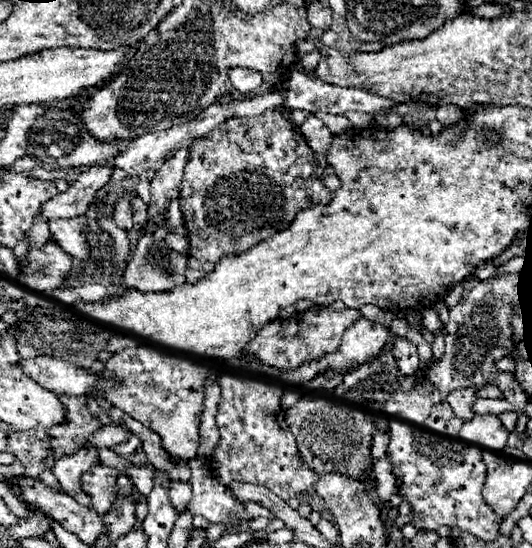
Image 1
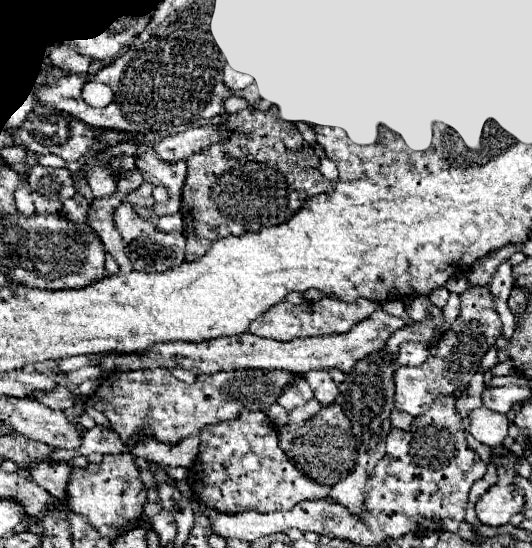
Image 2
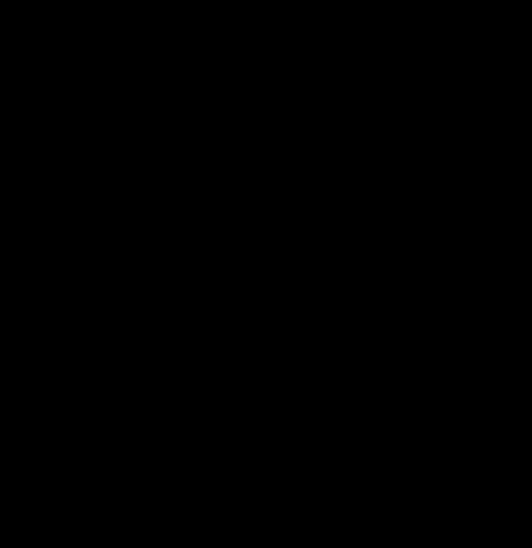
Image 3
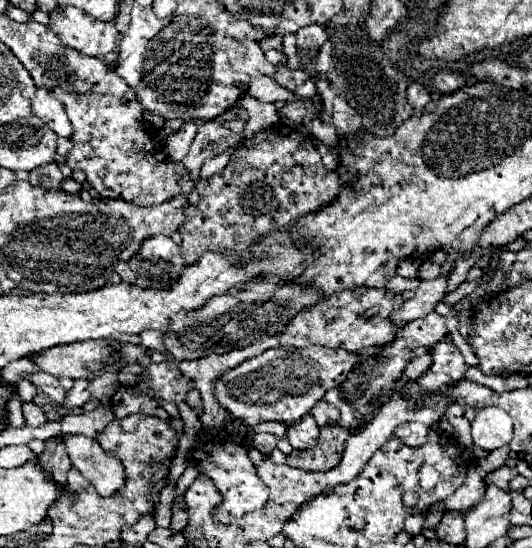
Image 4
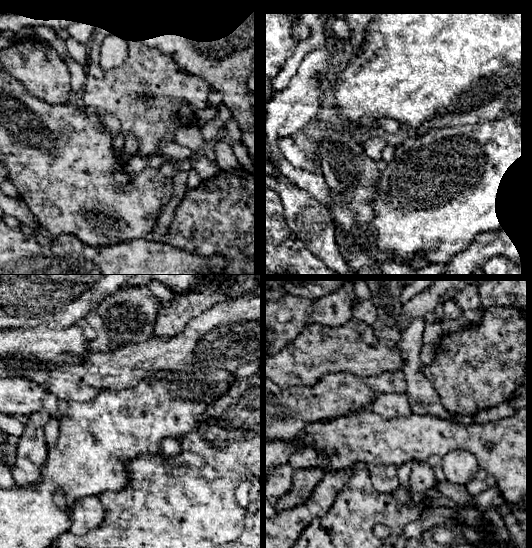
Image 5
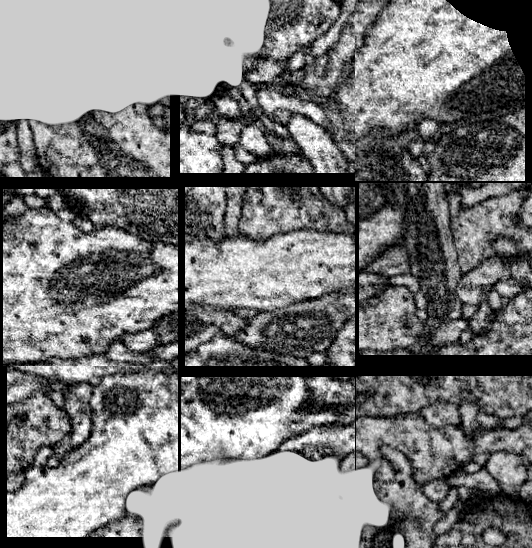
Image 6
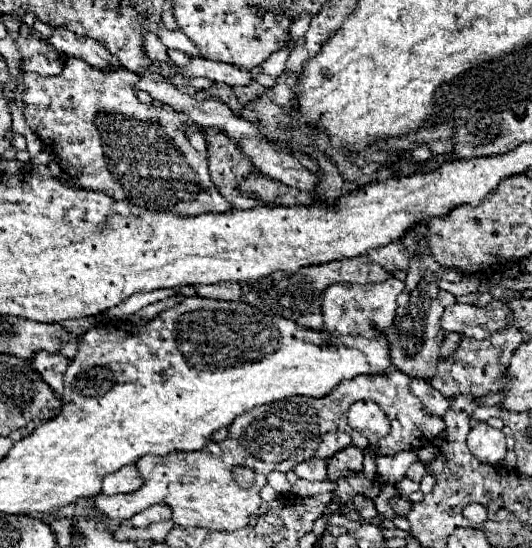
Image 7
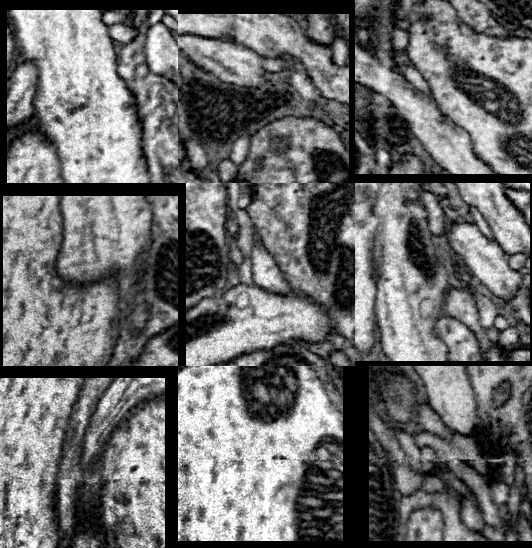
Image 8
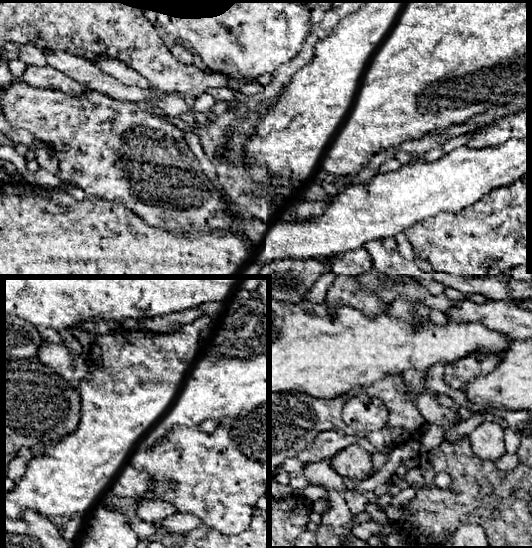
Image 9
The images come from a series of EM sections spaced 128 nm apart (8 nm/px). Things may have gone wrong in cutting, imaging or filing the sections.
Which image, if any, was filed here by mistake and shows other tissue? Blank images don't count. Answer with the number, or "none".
8

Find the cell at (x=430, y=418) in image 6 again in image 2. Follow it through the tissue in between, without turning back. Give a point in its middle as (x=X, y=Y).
(x=411, y=354)

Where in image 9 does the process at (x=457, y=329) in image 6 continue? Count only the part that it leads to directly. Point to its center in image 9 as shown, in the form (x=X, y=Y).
(x=521, y=325)

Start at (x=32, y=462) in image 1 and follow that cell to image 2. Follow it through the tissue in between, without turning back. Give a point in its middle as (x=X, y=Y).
(x=23, y=452)

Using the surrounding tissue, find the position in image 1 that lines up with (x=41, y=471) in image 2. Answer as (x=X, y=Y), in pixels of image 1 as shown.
(x=46, y=460)

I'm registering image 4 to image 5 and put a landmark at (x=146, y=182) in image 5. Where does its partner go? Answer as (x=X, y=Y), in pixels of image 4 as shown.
(x=188, y=140)

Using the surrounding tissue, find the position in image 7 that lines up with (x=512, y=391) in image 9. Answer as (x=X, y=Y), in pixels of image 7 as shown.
(x=509, y=396)

